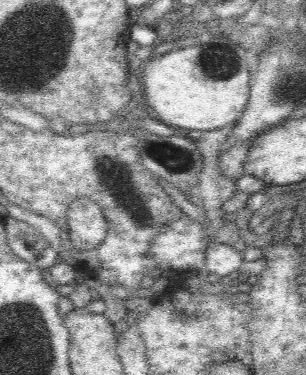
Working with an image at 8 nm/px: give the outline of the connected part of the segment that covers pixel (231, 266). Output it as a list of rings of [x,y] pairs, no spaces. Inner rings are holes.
[[[211,242],[205,250],[205,267],[210,274],[216,273],[224,281],[225,276],[238,270],[243,262],[242,253],[229,242]]]

